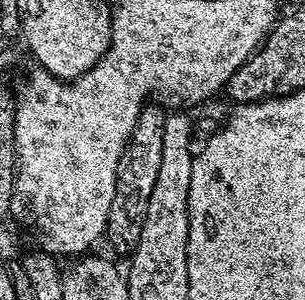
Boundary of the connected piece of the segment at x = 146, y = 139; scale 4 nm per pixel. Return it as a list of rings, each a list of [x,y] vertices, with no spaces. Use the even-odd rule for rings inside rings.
[[[145,105],[119,156],[119,162],[116,163],[115,197],[111,202],[105,236],[115,249],[125,254],[132,253],[139,242],[147,202],[161,165],[163,126],[166,115],[166,111],[160,105]]]

